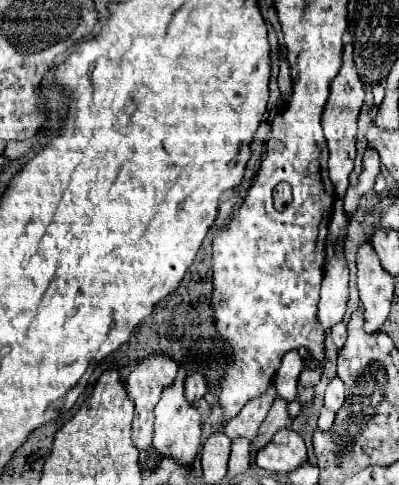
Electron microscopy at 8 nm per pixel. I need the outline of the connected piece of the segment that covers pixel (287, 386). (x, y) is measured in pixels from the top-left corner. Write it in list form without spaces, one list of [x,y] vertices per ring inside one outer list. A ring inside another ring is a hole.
[[[289,351],[285,353],[283,357],[283,363],[275,375],[275,381],[277,381],[277,395],[287,399],[287,401],[293,401],[295,395],[297,395],[297,377],[299,373],[303,371],[303,361],[301,361],[301,355],[299,351]]]

